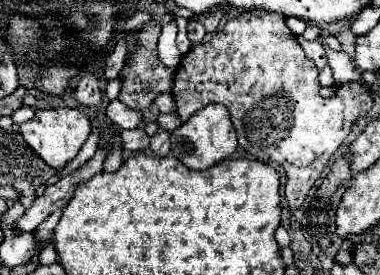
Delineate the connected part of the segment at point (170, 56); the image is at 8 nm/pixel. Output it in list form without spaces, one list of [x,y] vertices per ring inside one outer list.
[[[175,19],[165,23],[163,25],[163,31],[161,31],[161,37],[159,37],[159,59],[167,65],[167,67],[177,67],[179,61],[181,61],[181,51],[177,47],[177,23]]]

